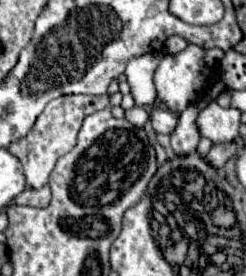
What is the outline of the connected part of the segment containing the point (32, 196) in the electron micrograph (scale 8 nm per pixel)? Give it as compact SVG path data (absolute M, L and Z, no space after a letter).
M40 187L40 189L24 189L16 199L18 205L28 205L28 207L46 207L50 203L50 187Z

